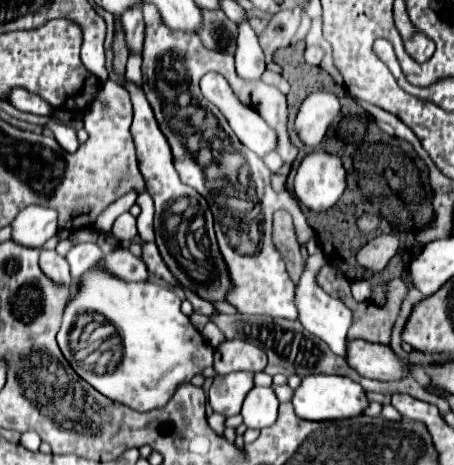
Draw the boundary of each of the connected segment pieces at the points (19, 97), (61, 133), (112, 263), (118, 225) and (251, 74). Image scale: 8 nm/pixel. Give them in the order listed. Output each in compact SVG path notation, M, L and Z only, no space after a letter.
M14 89L10 93L10 101L16 109L20 111L28 111L28 113L34 113L34 115L50 115L54 113L54 109L40 97L36 97L34 93L28 93L26 89Z
M51 119L46 123L45 127L48 127L52 133L54 133L54 139L68 151L68 153L74 153L78 149L78 139L76 139L76 131L70 129L68 125L64 123L58 123L55 119Z
M120 247L114 253L106 255L100 263L100 267L114 277L120 277L122 281L146 281L148 279L148 269L140 257L134 257L128 249Z
M122 213L116 221L114 221L114 225L112 225L112 233L126 245L126 243L130 243L136 235L138 235L138 231L136 231L136 219L130 215L130 213Z
M248 19L238 23L238 37L236 37L236 71L244 79L260 79L264 73L264 53L258 45L258 37L250 27Z

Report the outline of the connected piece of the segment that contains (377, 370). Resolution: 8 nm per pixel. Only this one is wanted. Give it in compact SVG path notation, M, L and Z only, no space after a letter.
M360 339L348 341L348 367L356 369L362 377L390 381L404 377L406 363L400 361L388 345L366 343Z

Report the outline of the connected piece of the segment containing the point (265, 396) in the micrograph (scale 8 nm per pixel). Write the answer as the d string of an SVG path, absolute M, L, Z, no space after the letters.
M254 387L244 399L242 417L244 425L252 429L270 427L276 421L278 399L272 387Z

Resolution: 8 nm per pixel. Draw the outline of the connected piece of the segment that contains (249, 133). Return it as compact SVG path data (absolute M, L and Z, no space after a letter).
M206 73L200 79L202 95L216 105L228 119L236 137L258 157L276 149L276 133L266 125L266 121L234 95L232 87L220 73Z

